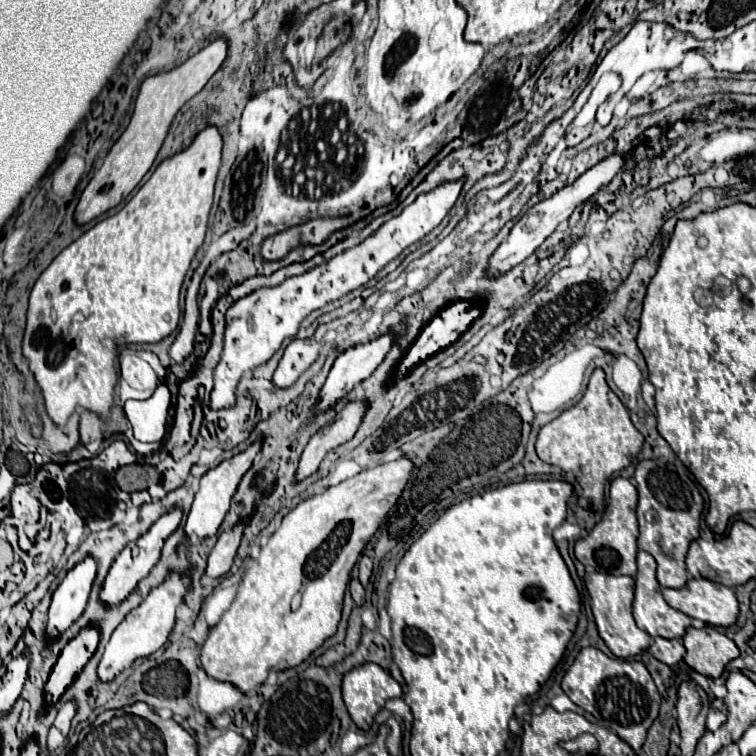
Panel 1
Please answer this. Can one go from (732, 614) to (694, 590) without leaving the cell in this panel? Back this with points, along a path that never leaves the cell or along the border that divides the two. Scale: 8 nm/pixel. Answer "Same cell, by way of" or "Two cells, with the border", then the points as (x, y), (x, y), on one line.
Same cell, by way of (720, 612)

